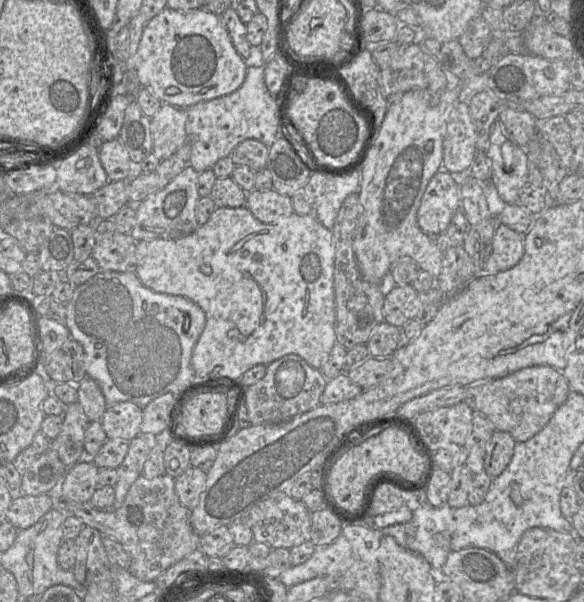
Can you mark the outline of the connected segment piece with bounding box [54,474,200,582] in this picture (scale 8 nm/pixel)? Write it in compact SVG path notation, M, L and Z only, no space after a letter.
M166 474L152 479L140 476L119 506L99 510L60 499L56 500L54 509L78 517L102 536L120 543L131 559L128 572L139 580L155 582L164 571L199 549L200 536L192 529L189 512L179 501L174 484L175 479Z

